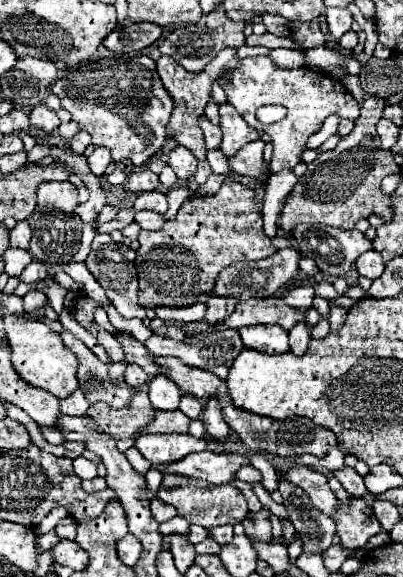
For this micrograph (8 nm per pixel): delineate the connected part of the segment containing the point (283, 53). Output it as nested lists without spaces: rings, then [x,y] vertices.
[[[273,49],[269,55],[279,67],[283,69],[293,69],[293,67],[303,67],[303,51],[293,51],[293,49]]]

